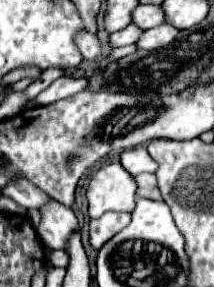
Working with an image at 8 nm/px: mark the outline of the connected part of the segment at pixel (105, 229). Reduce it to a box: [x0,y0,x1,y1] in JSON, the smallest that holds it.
[89,213,131,249]

